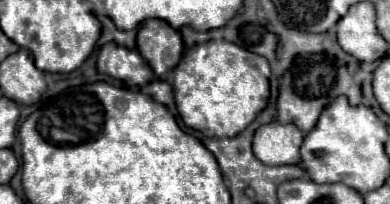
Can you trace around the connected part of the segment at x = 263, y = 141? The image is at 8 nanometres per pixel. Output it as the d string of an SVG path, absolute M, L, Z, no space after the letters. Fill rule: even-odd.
M277 120L263 124L253 136L253 154L265 164L299 164L303 132Z

